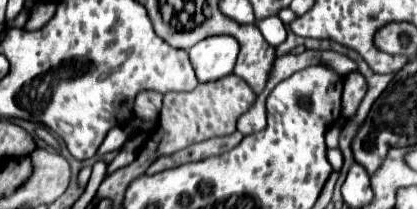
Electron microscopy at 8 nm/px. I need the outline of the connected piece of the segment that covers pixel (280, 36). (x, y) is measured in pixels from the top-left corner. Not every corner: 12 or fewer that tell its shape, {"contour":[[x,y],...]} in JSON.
{"contour":[[277,16],[257,22],[271,46],[287,38],[287,28]]}

